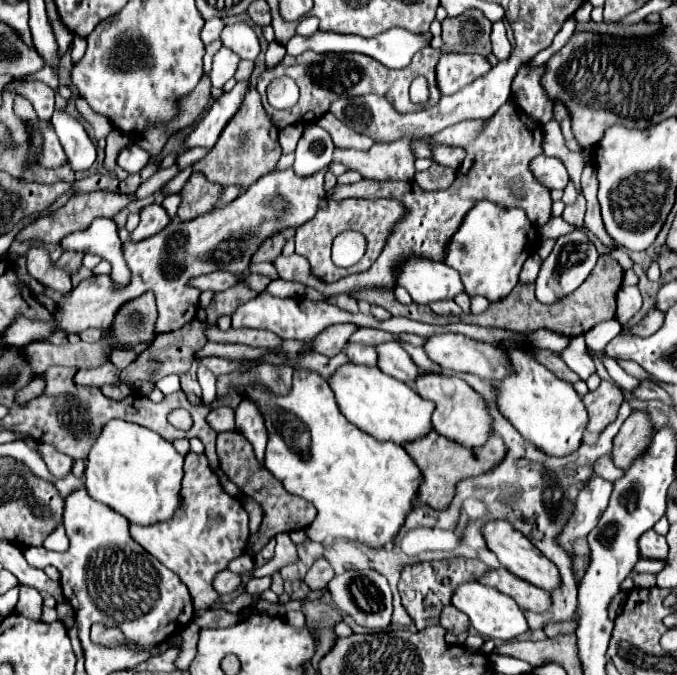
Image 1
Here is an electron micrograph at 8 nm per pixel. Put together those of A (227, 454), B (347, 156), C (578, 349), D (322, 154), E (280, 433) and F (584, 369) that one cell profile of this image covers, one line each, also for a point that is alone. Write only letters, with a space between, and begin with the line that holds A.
A
B
C F
D
E

